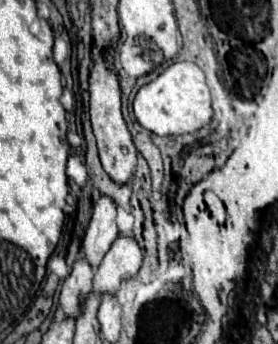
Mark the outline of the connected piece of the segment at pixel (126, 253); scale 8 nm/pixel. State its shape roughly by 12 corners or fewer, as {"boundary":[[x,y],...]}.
{"boundary":[[118,235],[94,275],[94,291],[118,293],[136,275],[142,249]]}

